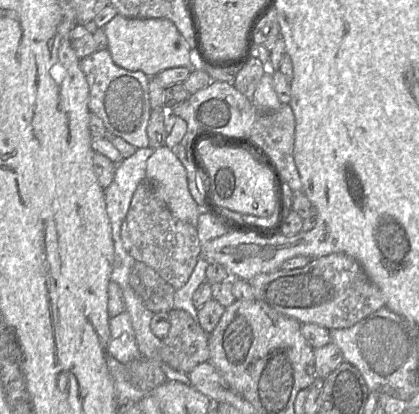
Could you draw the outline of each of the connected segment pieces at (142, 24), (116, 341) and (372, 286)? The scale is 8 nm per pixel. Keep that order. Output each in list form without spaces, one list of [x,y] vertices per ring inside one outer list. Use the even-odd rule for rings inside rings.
[[[117,14],[102,28],[108,40],[108,51],[119,67],[128,71],[141,71],[149,77],[174,68],[196,68],[205,66],[195,55],[193,47],[187,43],[175,24],[164,18],[137,19]]]
[[[124,311],[110,318],[110,340],[108,343],[108,354],[113,356],[121,364],[128,364],[141,358],[131,317]]]
[[[341,253],[312,258],[302,268],[261,273],[249,283],[256,299],[264,301],[279,313],[301,324],[317,324],[328,330],[352,327],[378,309],[386,307],[379,287],[369,278],[361,264]]]

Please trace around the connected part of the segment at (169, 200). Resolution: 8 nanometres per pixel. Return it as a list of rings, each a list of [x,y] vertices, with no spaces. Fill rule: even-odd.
[[[162,146],[155,150],[147,161],[144,181],[151,185],[173,216],[197,227],[199,215],[203,208],[199,207],[192,197],[188,188],[187,171],[172,149]]]

